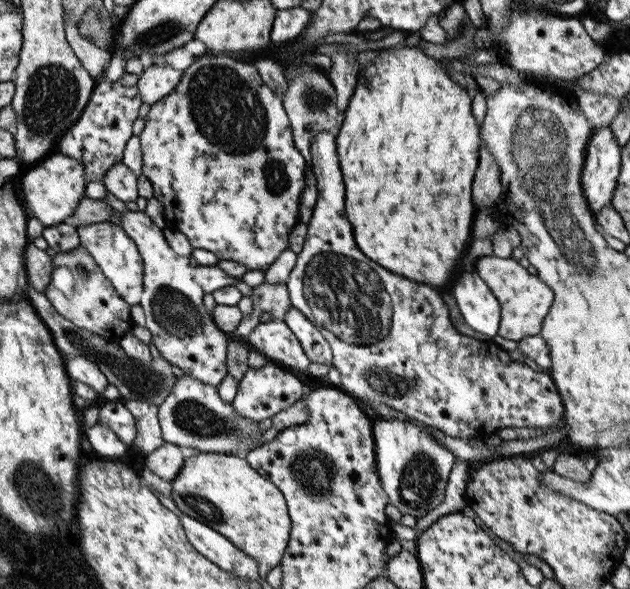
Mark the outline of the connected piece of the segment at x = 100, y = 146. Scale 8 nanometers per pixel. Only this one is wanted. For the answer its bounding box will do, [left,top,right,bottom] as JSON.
[55,80,142,183]

